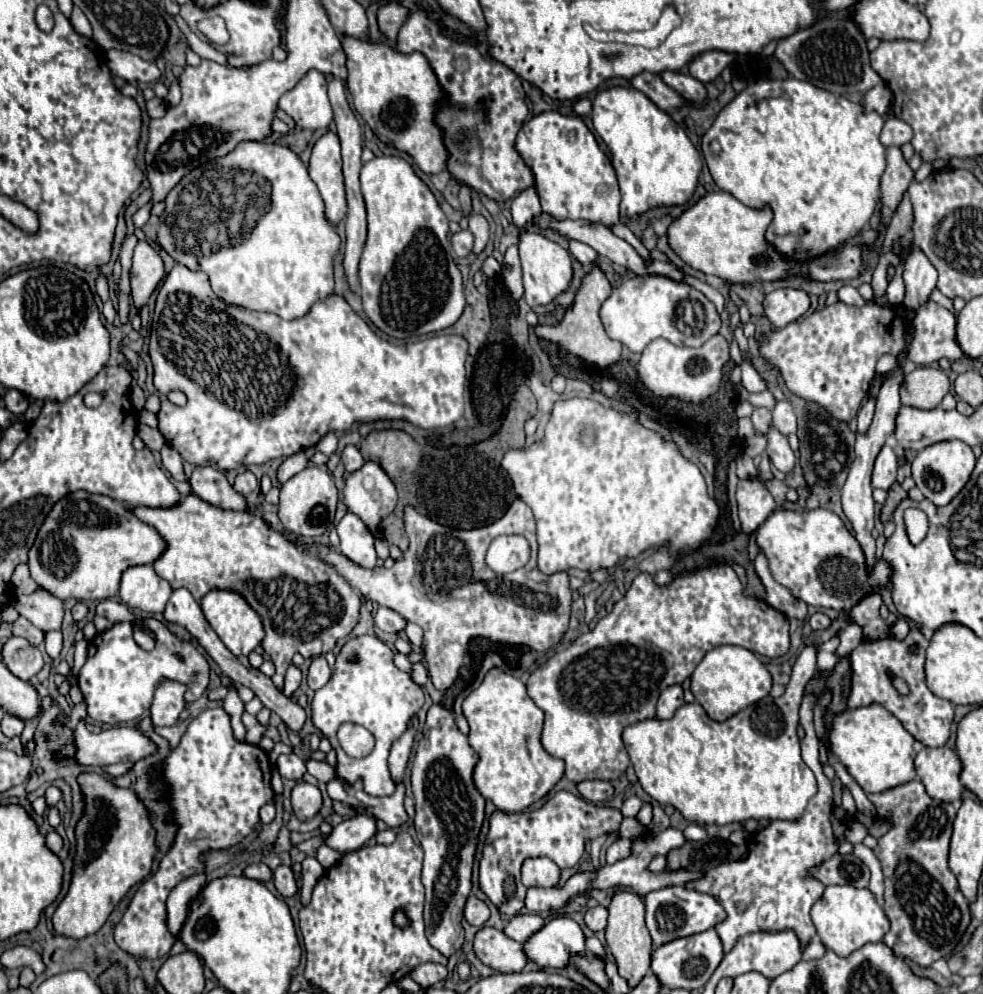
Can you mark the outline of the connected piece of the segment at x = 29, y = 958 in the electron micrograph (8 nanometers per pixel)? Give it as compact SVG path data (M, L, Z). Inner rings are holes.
M19 945L19 947L13 947L9 951L5 951L1 955L1 965L3 967L29 967L33 969L35 975L41 975L45 971L45 963L41 959L41 953L31 949L31 947L25 947L25 945Z

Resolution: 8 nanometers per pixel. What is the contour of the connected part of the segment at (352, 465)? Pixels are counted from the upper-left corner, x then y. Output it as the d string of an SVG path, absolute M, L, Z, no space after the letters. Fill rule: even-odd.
M347 445L347 447L345 447L341 459L343 459L343 465L345 465L347 473L353 473L353 471L357 471L357 469L361 469L361 467L365 465L363 455L361 455L359 449L353 447L353 445Z

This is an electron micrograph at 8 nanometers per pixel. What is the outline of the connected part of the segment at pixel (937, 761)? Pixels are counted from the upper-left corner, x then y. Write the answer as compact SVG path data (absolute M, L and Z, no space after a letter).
M923 747L915 757L915 771L925 785L929 797L953 803L961 799L963 785L959 781L961 761L955 751L943 747Z

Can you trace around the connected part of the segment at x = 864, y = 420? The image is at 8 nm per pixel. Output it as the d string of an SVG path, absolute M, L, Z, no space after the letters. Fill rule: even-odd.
M869 397L867 403L861 407L861 411L857 415L857 429L859 429L859 433L867 431L869 423L873 419L873 411L875 411L875 397Z

